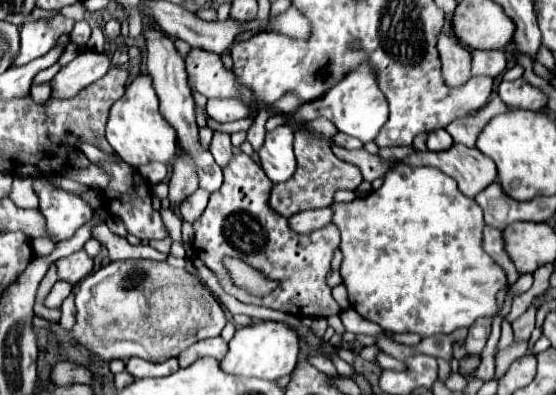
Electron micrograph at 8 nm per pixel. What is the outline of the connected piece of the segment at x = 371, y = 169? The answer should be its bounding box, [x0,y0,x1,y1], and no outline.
[332,145,388,181]

